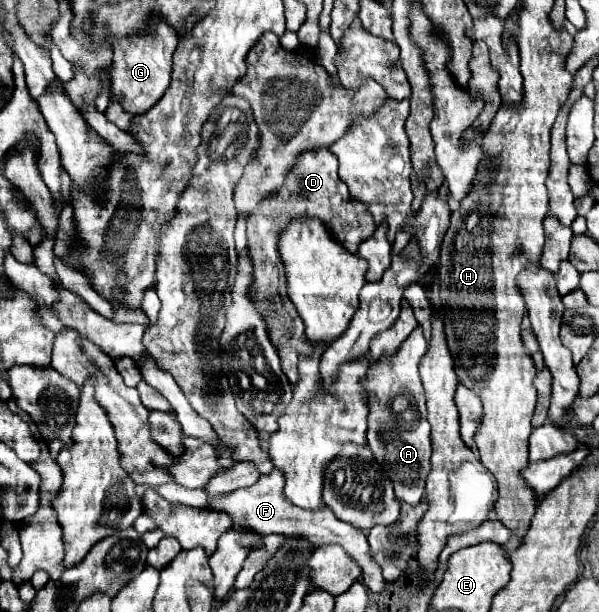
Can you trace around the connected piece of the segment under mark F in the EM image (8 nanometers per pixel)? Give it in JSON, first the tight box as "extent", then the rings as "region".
{"extent":[209,468,385,594],"region":[[[275,468],[271,474],[261,476],[253,486],[243,488],[243,490],[233,490],[215,498],[209,498],[209,502],[213,504],[215,510],[223,510],[231,516],[235,526],[249,526],[255,534],[265,536],[265,534],[283,534],[283,536],[301,536],[311,540],[315,546],[323,546],[323,544],[339,544],[361,568],[363,572],[363,584],[367,586],[369,592],[379,594],[385,588],[385,578],[381,576],[381,566],[371,558],[371,550],[369,550],[369,542],[367,542],[367,534],[353,528],[351,524],[345,524],[341,520],[337,520],[333,516],[333,512],[323,506],[317,510],[305,510],[299,508],[291,502],[287,502],[285,494],[285,476],[283,470]]]}

